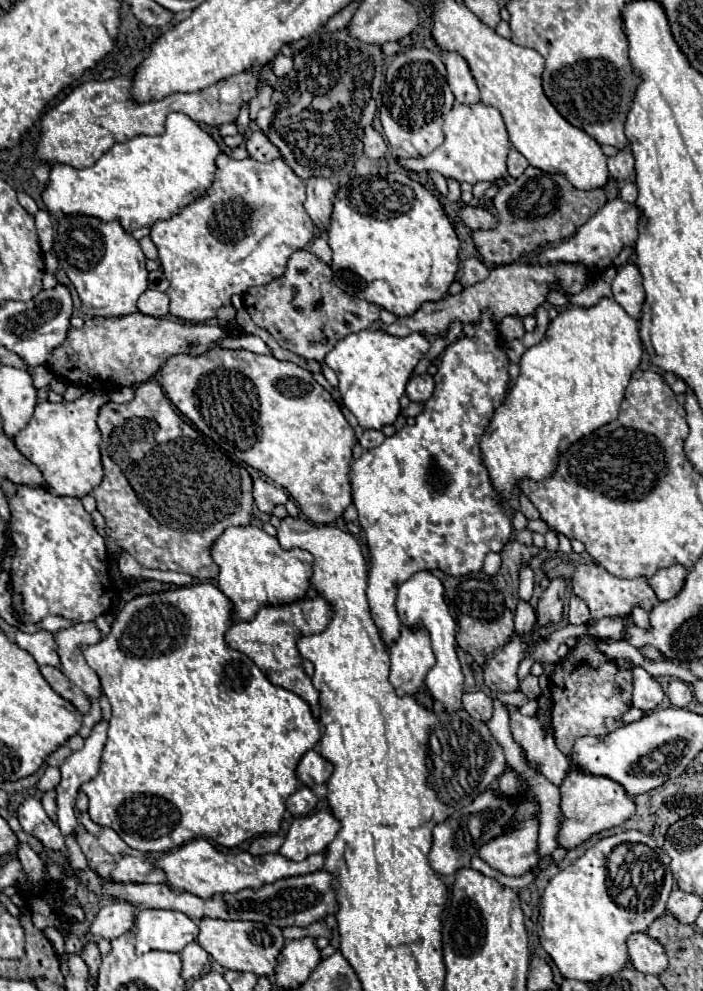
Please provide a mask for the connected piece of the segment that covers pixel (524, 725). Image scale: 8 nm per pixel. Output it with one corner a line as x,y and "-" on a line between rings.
513,707
509,709
509,713
511,713
511,731
519,747
527,753
527,759
531,763
541,765
541,773
553,785
561,787
569,769
569,759
557,749
555,739
551,739
551,735
545,735
543,731
543,725
549,723
549,715
525,717

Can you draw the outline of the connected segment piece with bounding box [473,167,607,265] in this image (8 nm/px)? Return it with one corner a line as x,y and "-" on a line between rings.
527,167
527,171
515,179
513,185
499,189
495,195
495,217
499,221
497,229
475,231
473,243
479,255
493,265
509,265
521,261
523,255
535,251
545,243
559,243
569,239
587,219
591,219
607,201
603,187
591,191
575,189
563,175
545,173
537,167

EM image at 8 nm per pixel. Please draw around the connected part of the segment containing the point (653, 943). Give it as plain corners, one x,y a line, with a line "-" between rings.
647,933
631,935
631,939
627,939
627,947
629,959
637,971
659,975
661,971
667,969
665,947
657,939
651,939

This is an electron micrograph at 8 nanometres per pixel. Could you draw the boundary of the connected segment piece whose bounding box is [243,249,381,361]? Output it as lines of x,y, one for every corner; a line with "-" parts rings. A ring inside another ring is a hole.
295,251
287,263
287,271
263,287
251,287
243,293
243,305
255,325
271,333
285,349
305,357
323,361
323,357
349,333
373,329
381,325
379,307
355,295
341,291
333,283
331,267
319,263
311,251

